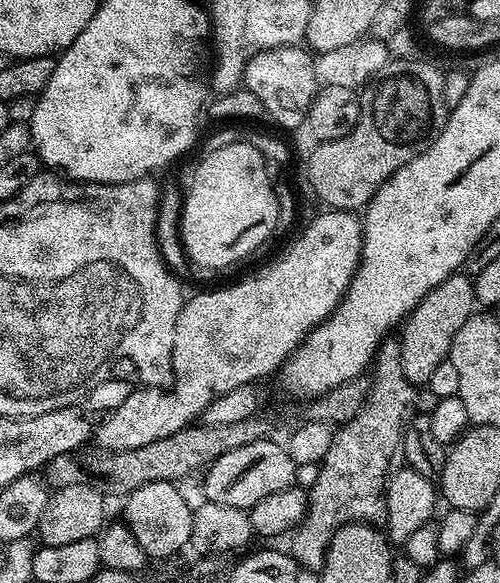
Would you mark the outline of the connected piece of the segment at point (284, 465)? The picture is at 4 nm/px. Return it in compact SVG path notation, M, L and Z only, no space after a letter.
M264 439L247 443L243 447L235 447L223 455L216 457L204 470L204 500L211 503L223 503L223 507L239 507L248 510L259 499L267 495L275 495L275 491L290 488L295 482L298 465L279 440Z

